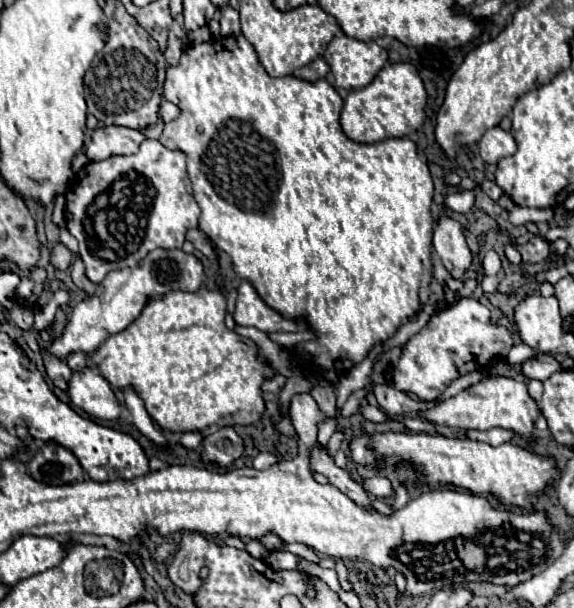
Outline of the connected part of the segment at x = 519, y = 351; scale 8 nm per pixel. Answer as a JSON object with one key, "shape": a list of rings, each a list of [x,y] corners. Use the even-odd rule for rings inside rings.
{"shape":[[[521,343],[521,345],[515,345],[515,347],[511,349],[511,353],[507,355],[507,361],[509,361],[511,365],[521,365],[525,359],[529,359],[529,357],[533,357],[533,355],[537,355],[537,351],[531,349],[529,345]]]}

